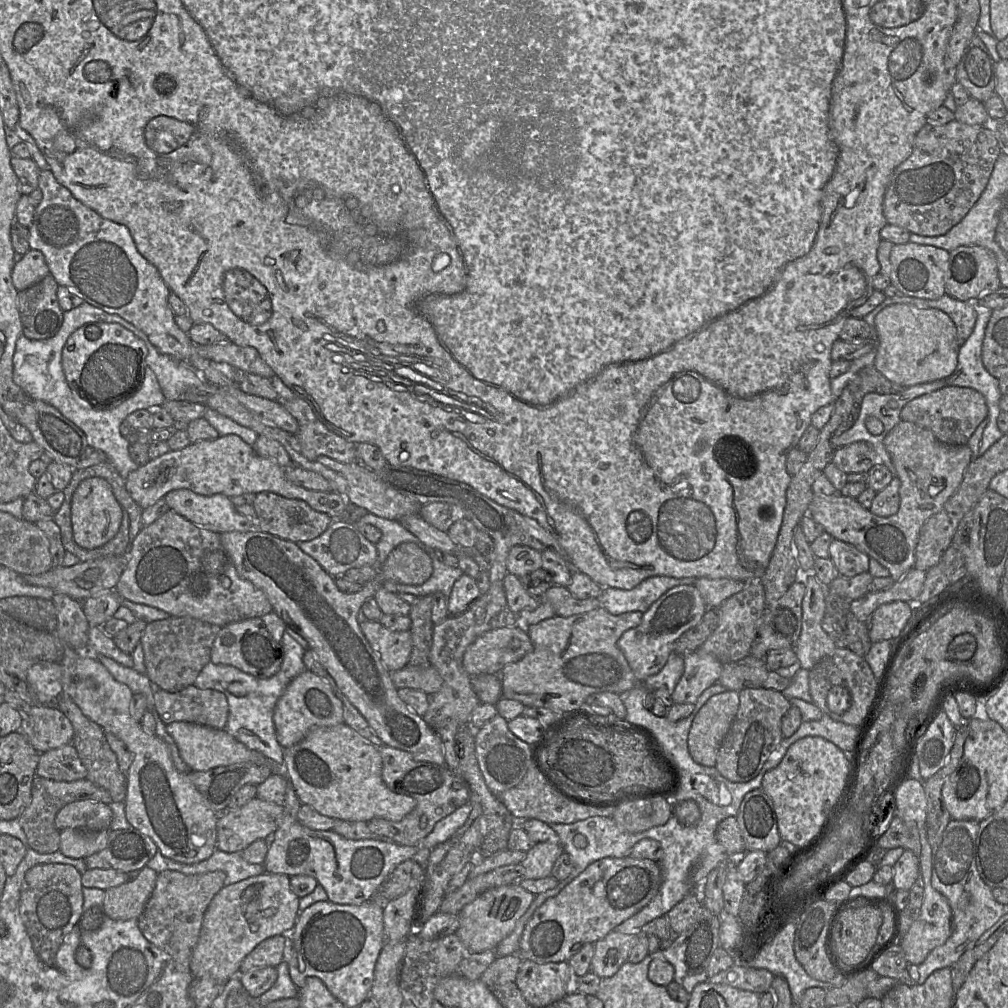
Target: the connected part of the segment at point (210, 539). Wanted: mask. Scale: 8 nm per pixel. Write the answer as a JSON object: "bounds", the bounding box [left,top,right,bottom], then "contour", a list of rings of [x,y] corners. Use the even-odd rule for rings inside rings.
{"bounds":[115,510,273,627],"contour":[[[169,510],[151,524],[144,526],[133,540],[126,567],[116,585],[115,593],[121,599],[163,610],[171,617],[192,617],[220,627],[250,618],[261,618],[271,613],[273,608],[266,595],[239,576],[221,544],[220,534],[197,526]]]}

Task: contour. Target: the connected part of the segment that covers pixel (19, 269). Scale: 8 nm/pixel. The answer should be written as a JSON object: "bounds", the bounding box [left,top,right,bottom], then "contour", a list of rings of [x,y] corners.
{"bounds":[12,249,49,291],"contour":[[[29,249],[15,262],[12,269],[12,283],[17,291],[25,290],[49,275],[49,267],[44,255],[38,250]]]}

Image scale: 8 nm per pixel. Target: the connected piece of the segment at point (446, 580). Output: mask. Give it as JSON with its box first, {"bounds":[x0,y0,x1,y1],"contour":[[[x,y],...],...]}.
{"bounds":[383,549,464,599],"contour":[[[428,549],[432,560],[432,575],[431,577],[421,585],[406,585],[391,582],[384,582],[383,587],[394,593],[407,593],[416,596],[417,598],[433,595],[436,592],[441,592],[447,599],[451,594],[454,583],[464,573],[461,569],[449,567],[442,563],[436,556],[436,553],[432,549]]]}

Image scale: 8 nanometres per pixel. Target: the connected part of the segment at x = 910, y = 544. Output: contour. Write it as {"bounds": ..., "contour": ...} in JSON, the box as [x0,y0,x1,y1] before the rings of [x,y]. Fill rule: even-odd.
{"bounds":[808,420,972,579],"contour":[[[901,420],[884,438],[900,479],[900,505],[896,514],[880,517],[863,507],[855,498],[840,493],[814,496],[808,514],[820,523],[832,538],[849,543],[876,560],[889,571],[889,576],[901,579],[915,562],[915,547],[924,522],[939,512],[960,485],[963,473],[972,461],[967,444],[947,445],[938,441],[927,428]]]}

